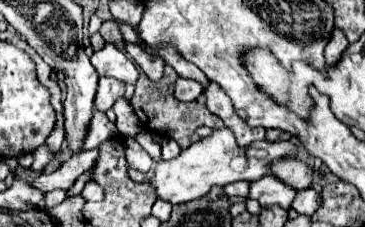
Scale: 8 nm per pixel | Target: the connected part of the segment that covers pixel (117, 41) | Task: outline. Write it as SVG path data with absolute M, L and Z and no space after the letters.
M104 21L102 27L100 27L100 35L102 35L102 39L106 43L114 43L114 45L118 45L122 49L122 33L120 33L120 29L118 29L116 23Z

